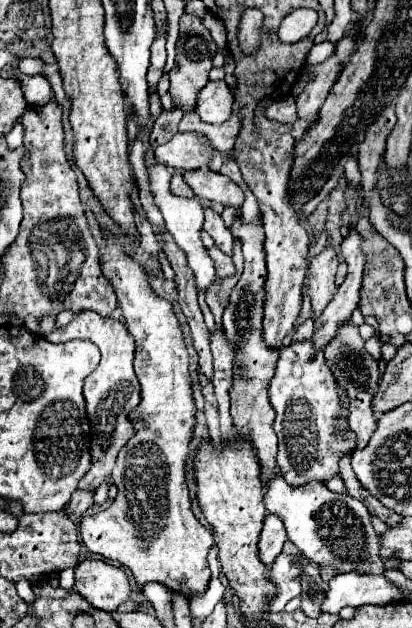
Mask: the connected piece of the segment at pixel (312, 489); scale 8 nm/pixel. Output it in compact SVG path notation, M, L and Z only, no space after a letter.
M276 475L274 479L270 479L266 483L266 491L264 491L264 505L266 511L280 513L280 517L284 519L284 525L288 527L288 539L300 549L300 553L304 557L308 557L310 561L316 561L318 565L332 565L336 569L340 569L342 573L348 571L360 571L360 573L374 573L374 575L384 575L384 561L378 557L378 549L380 549L380 539L378 533L374 531L372 523L370 523L370 513L364 507L362 501L352 499L348 493L332 493L326 485L322 483L308 483L304 487L290 487L280 475Z

